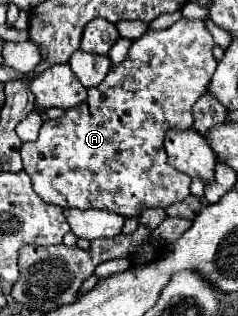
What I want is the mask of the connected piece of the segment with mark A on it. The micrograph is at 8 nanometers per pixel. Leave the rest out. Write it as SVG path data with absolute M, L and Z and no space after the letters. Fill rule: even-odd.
M180 19L164 31L146 33L132 43L124 63L112 67L100 85L88 89L84 103L76 105L76 109L68 109L60 119L44 121L38 139L34 143L22 143L20 149L24 171L30 175L32 187L40 199L62 207L105 209L124 217L138 217L144 209L168 207L186 199L192 179L168 165L162 143L170 127L188 129L192 125L192 105L200 93L208 89L216 69L212 45L212 35L206 31L202 19Z

